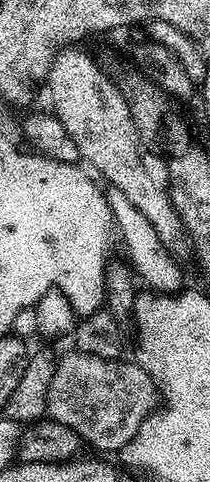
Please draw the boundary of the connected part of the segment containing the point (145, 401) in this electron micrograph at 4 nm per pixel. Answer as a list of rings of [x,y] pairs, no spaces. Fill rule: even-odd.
[[[70,351],[66,358],[63,356],[56,367],[56,375],[52,375],[52,387],[48,387],[46,412],[49,420],[72,427],[72,431],[76,431],[76,435],[80,435],[89,448],[91,445],[94,449],[123,449],[134,438],[136,431],[140,431],[140,423],[144,423],[144,419],[155,412],[160,401],[158,387],[148,371],[144,371],[133,360],[126,360],[100,359],[77,351]]]

